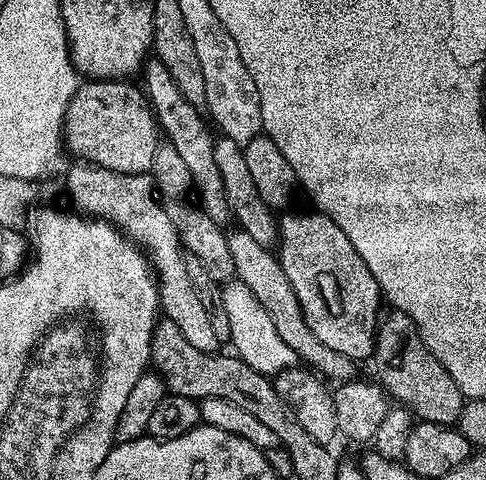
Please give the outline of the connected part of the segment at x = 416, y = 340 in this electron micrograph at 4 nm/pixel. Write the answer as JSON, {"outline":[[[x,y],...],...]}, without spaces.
{"outline":[[[391,310],[388,313],[378,321],[375,350],[369,357],[370,363],[375,363],[378,383],[392,401],[398,402],[419,420],[458,425],[465,397],[457,382],[453,382],[449,370],[445,370],[445,366],[441,366],[441,362],[425,346],[416,324],[401,311]]]}

